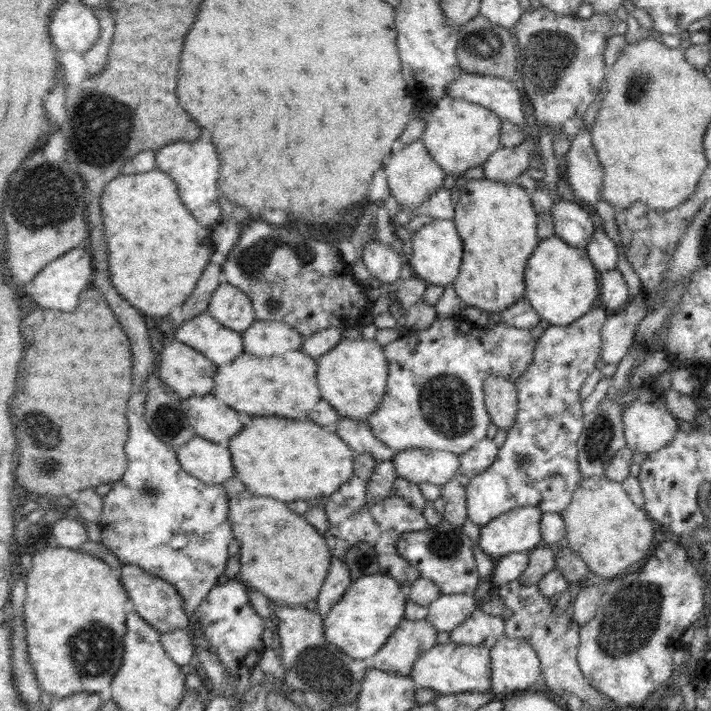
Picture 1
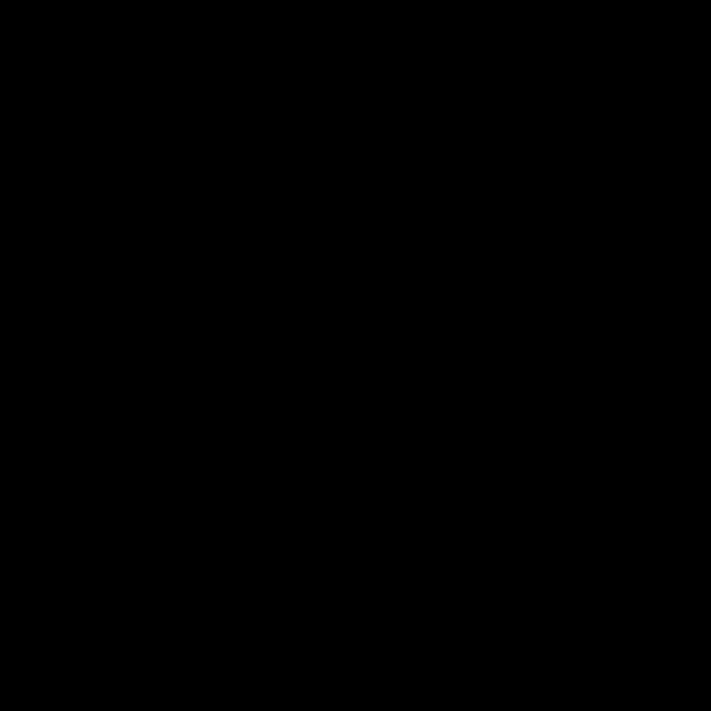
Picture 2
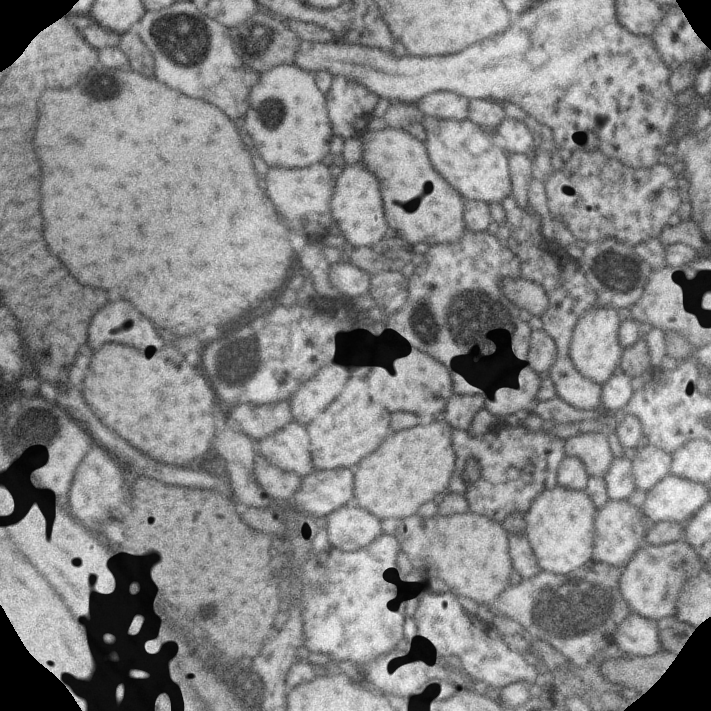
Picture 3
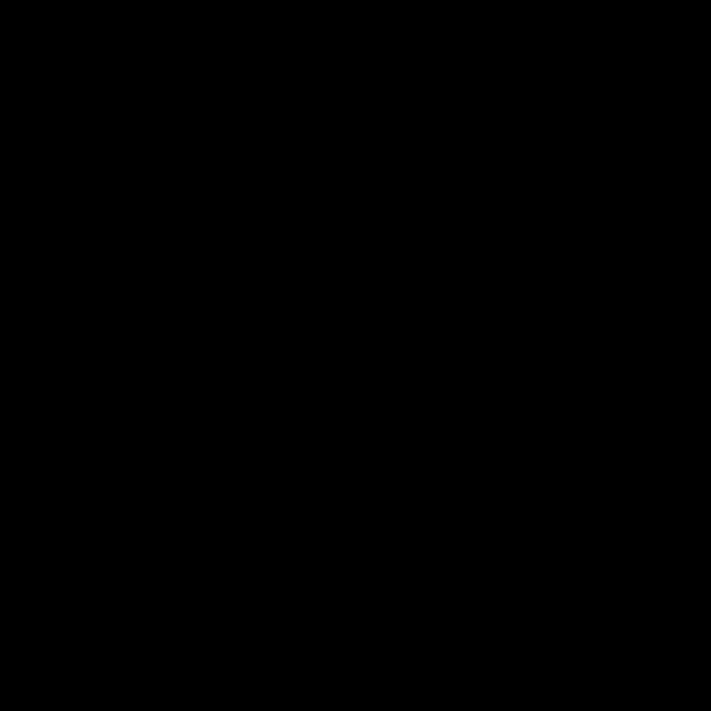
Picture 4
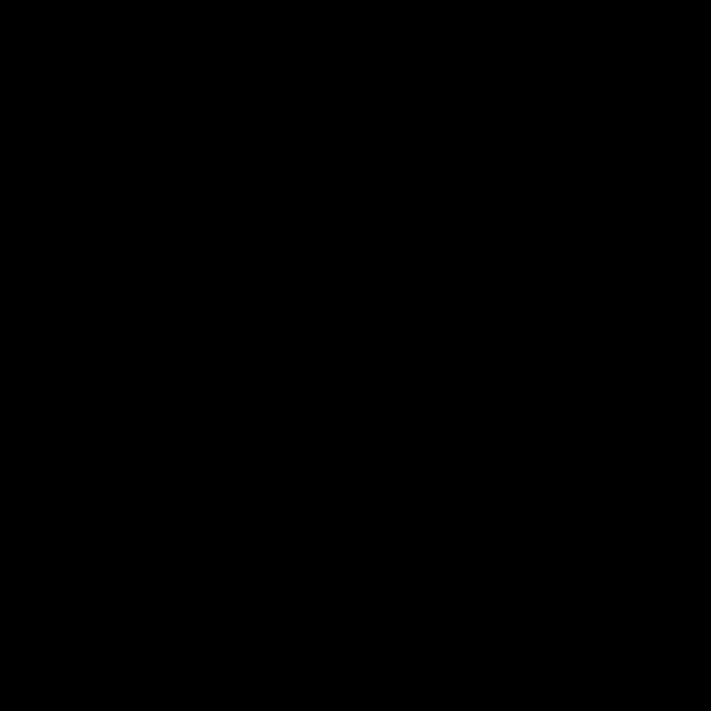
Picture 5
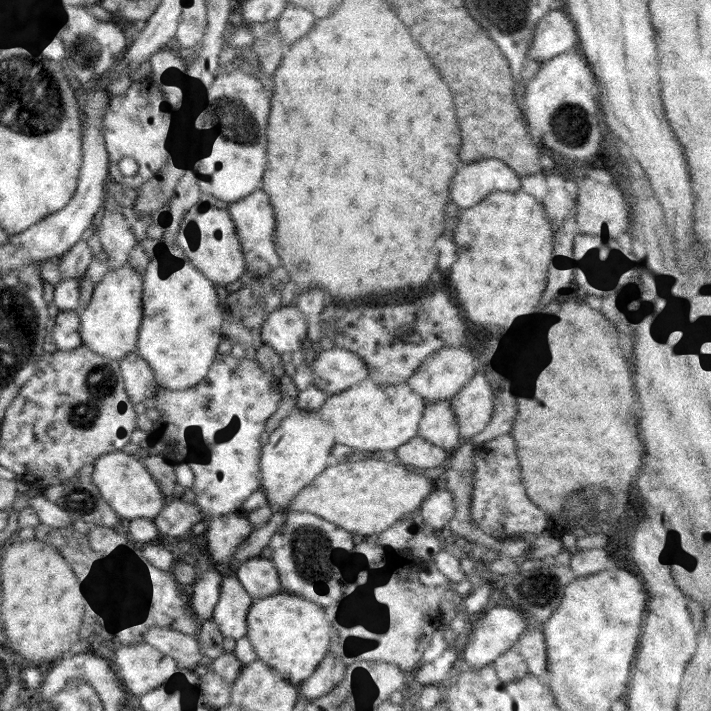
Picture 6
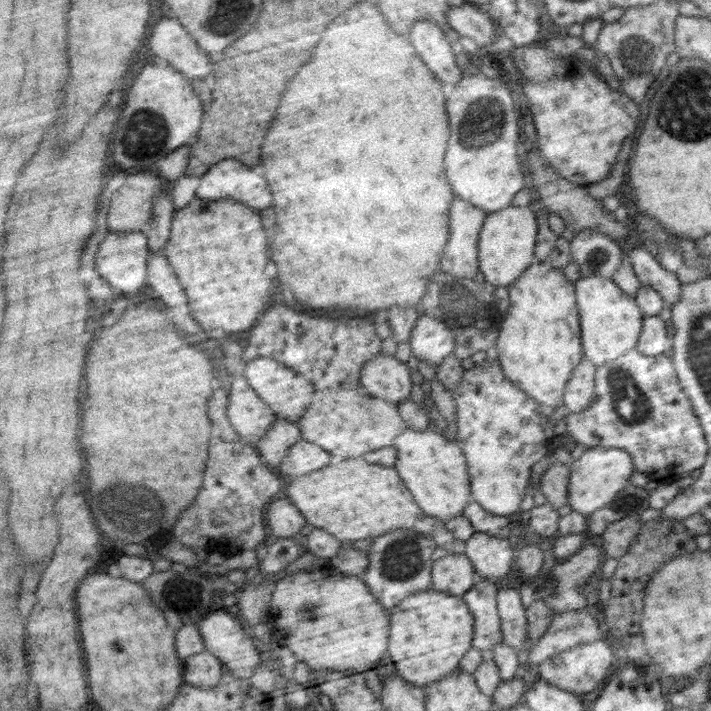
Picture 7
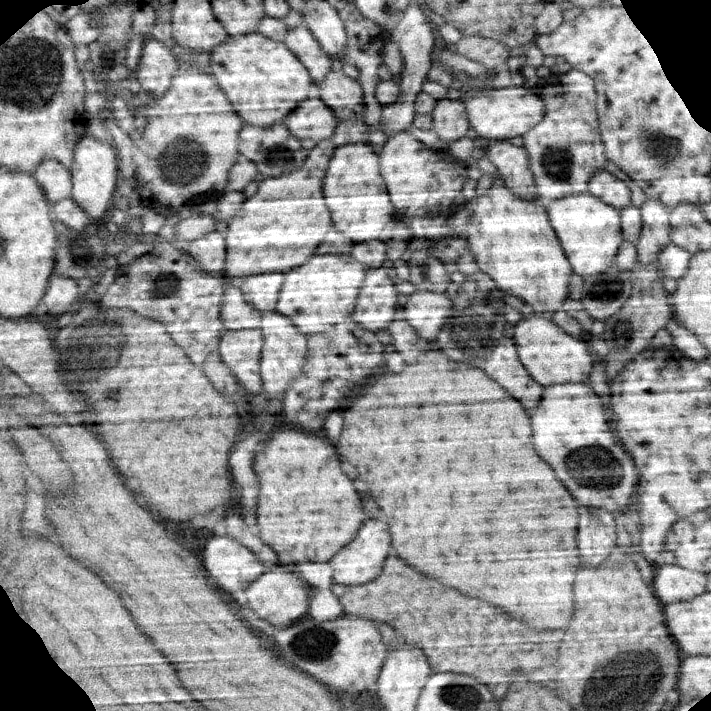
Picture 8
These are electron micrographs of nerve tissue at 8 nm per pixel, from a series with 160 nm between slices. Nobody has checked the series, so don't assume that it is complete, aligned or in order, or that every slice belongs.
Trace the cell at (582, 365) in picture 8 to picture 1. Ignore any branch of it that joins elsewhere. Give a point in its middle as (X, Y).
(437, 250)

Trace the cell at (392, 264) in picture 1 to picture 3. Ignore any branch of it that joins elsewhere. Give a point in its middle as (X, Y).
(348, 280)

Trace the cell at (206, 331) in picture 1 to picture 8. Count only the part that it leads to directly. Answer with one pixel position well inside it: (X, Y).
(236, 314)

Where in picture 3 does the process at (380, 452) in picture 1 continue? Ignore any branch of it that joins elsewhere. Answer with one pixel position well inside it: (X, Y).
(461, 410)

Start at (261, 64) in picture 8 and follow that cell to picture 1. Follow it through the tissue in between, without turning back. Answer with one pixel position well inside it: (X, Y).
(359, 624)

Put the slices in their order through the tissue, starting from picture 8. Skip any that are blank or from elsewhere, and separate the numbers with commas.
8, 7, 6, 3, 1

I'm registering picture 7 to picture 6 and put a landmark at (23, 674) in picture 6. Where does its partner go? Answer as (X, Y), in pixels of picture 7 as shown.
(687, 674)

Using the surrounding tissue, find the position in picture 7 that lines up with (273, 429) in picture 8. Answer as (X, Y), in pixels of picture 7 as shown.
(245, 343)

